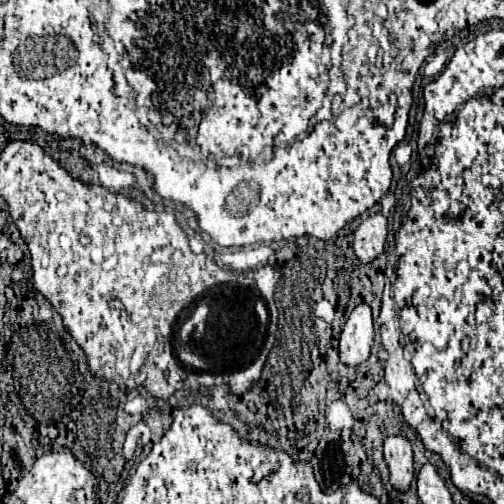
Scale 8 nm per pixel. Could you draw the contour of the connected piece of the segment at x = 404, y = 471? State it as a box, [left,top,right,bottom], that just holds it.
[384,435,414,489]

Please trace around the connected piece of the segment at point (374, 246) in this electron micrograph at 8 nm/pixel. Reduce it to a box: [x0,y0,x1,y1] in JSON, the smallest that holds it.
[352,213,388,263]

